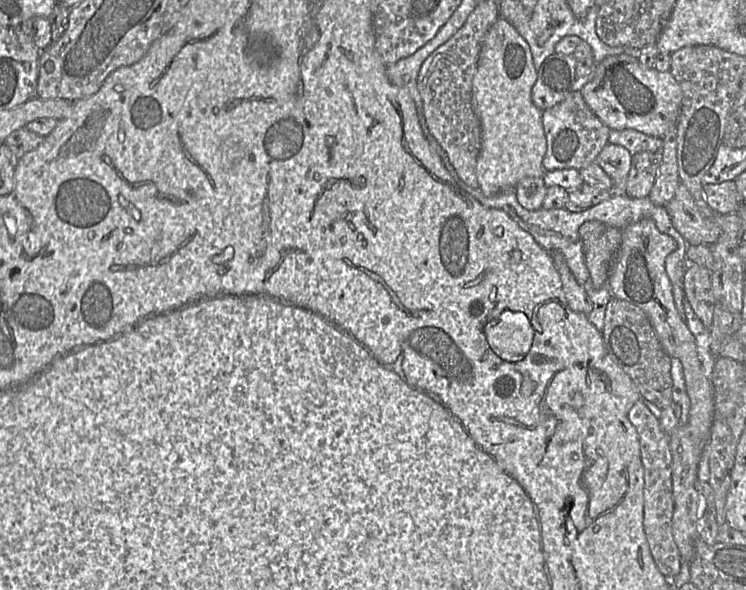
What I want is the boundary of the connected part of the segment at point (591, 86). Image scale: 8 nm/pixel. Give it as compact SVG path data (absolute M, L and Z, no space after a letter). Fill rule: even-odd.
M627 54L609 56L609 57L606 57L604 60L602 60L601 62L597 63L590 80L588 81L588 83L586 83L583 86L583 88L580 91L589 108L611 130L635 129L637 131L640 131L646 135L653 136L653 137L663 137L666 135L666 133L669 131L671 126L678 121L681 107L682 107L682 97L683 97L682 89L679 83L674 78L674 76L670 73L670 71L660 72L654 68L643 66L639 62L637 57L627 55Z

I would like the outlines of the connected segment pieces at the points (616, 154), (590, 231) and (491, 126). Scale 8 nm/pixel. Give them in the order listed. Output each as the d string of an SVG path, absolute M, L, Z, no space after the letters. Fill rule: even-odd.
M608 143L596 157L595 162L611 178L614 191L624 192L633 156L625 147Z
M592 220L583 223L578 234L592 287L606 286L612 258L621 242L621 231Z
M499 15L482 43L476 73L472 81L472 105L481 123L481 150L476 162L478 188L485 196L515 189L527 177L543 177L542 161L547 150L543 128L543 110L536 107L531 90L537 79L537 69L527 41L515 26Z

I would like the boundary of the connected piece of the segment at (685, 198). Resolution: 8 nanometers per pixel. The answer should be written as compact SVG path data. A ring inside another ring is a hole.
M679 182L666 209L673 226L689 245L712 245L717 241L720 235L719 225L702 215L690 191L682 182Z

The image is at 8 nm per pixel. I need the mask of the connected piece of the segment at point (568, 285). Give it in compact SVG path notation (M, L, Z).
M560 253L553 254L553 258L561 277L563 292L569 308L574 312L588 315L593 305L584 285L577 282Z

